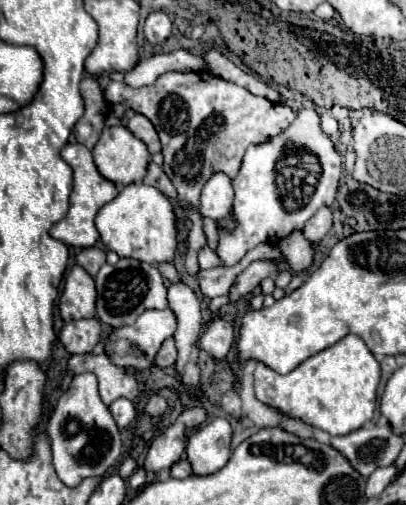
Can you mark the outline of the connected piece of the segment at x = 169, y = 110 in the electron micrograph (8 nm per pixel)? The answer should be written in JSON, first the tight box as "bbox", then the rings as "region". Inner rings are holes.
{"bbox":[105,72,297,276],"region":[[[165,72],[155,84],[143,88],[131,88],[125,82],[111,82],[105,88],[105,96],[111,104],[125,104],[129,110],[143,114],[155,126],[163,146],[163,172],[177,188],[179,200],[189,204],[189,250],[187,272],[195,276],[199,272],[197,252],[207,244],[203,232],[203,216],[199,212],[199,196],[207,180],[215,172],[223,172],[235,178],[247,146],[267,142],[279,136],[297,118],[297,112],[279,102],[251,94],[233,82],[213,76],[211,72]]]}

